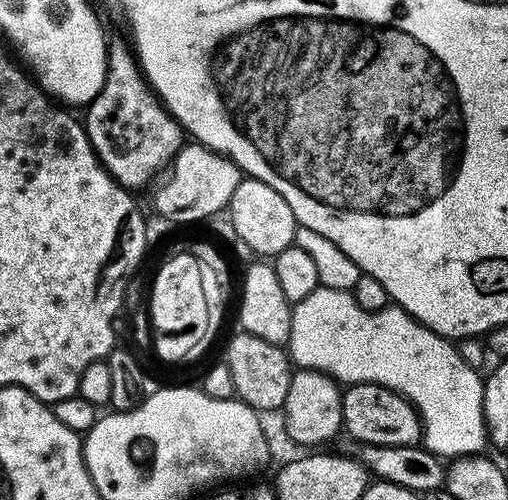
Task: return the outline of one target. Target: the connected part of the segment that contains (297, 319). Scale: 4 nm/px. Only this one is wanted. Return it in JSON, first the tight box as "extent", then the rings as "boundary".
{"extent":[286,286,489,460],"boundary":[[[320,286],[306,300],[295,303],[292,306],[292,323],[290,324],[290,336],[286,343],[286,349],[295,365],[306,370],[317,370],[323,374],[328,374],[341,384],[351,384],[354,382],[373,382],[382,384],[394,392],[398,392],[406,400],[414,404],[414,408],[420,413],[420,425],[422,427],[422,445],[424,449],[432,454],[440,455],[441,459],[451,460],[463,458],[465,454],[478,454],[489,445],[488,429],[484,423],[484,378],[481,371],[470,368],[466,360],[456,350],[455,345],[449,339],[443,338],[440,334],[435,334],[430,328],[426,328],[417,318],[412,318],[404,310],[395,304],[389,304],[380,310],[364,310],[353,300],[351,293],[346,290],[331,290],[325,286]]]}

